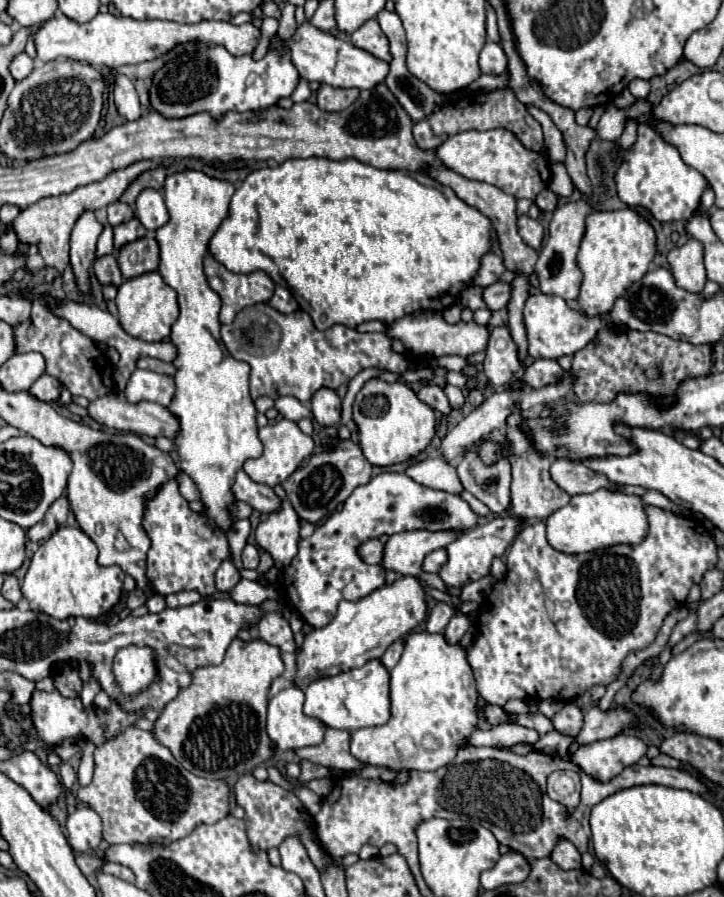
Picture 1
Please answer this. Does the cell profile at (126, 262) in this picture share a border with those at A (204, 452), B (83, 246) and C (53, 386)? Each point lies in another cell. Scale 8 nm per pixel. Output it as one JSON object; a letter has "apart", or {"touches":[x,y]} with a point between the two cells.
{"A":{"touches":[159,250]},"B":"apart","C":"apart"}

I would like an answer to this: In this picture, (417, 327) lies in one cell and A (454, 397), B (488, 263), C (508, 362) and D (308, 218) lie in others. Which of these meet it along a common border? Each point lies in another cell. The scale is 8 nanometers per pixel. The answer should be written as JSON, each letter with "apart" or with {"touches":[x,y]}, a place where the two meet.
{"A":"apart","B":"apart","C":{"touches":[487,341]},"D":{"touches":[415,311]}}

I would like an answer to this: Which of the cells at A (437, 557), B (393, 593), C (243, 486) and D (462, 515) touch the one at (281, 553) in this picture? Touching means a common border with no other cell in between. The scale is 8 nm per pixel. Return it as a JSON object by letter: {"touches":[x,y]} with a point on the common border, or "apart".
{"A":"apart","B":"apart","C":{"touches":[276,508]},"D":{"touches":[294,556]}}

